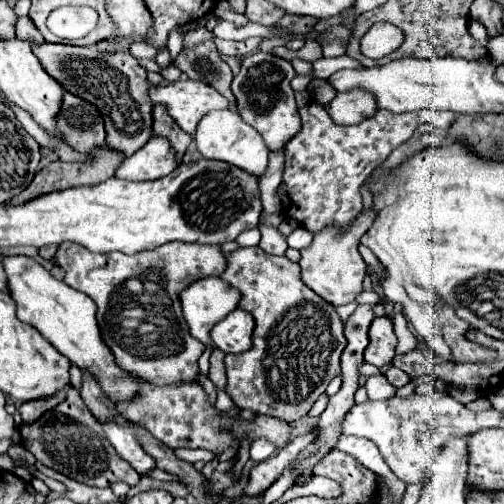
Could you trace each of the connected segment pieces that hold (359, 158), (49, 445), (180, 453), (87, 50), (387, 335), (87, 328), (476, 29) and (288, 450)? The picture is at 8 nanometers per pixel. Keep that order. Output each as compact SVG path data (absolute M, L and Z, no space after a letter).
M312 100L300 108L302 130L284 150L284 180L278 188L282 200L282 212L294 218L310 232L318 232L328 224L348 226L362 212L360 186L380 166L388 154L410 140L420 124L434 124L438 128L448 128L454 122L454 112L438 110L418 110L394 114L390 110L378 110L370 120L358 126L338 126L326 112L324 104Z
M74 388L68 390L68 398L62 404L46 412L38 422L20 424L20 436L22 436L22 446L28 452L32 452L38 462L82 484L106 488L112 482L122 480L128 486L136 486L140 480L140 474L128 462L122 462L122 458L118 458L106 434L102 434L102 424L96 418L92 418L90 410L86 410L82 402L80 392Z
M178 448L178 450L174 450L174 452L176 452L176 456L178 456L180 460L190 462L190 464L194 464L194 462L198 462L198 460L202 460L202 462L210 462L210 460L218 458L218 452L208 452L208 450L202 450L202 448L198 448L198 450Z
M34 44L34 54L38 56L44 70L56 78L68 92L92 102L102 112L104 124L106 124L106 146L110 150L116 150L124 156L132 156L140 146L146 144L146 140L152 136L152 102L148 96L150 82L146 80L146 70L138 66L138 60L128 52L118 54L102 54L96 48L90 46L66 46L66 44Z
M388 316L374 318L374 322L370 326L370 344L364 352L364 360L378 368L390 364L394 358L396 342L398 340L396 340L396 334L392 328L392 320Z
M6 256L2 260L6 276L8 276L8 288L12 298L18 306L18 318L30 326L34 326L62 356L66 356L72 364L76 364L80 370L86 370L88 374L94 374L98 378L98 384L102 386L102 392L116 404L130 402L138 390L138 378L126 370L122 370L114 362L112 350L104 344L98 322L96 322L96 306L94 302L70 288L66 282L56 280L50 276L46 268L42 268L38 262L26 256Z
M470 20L469 21L469 32L471 35L480 43L483 43L484 47L487 46L487 32L486 28L480 22L476 20Z
M316 430L306 432L302 436L296 436L292 442L288 442L272 458L268 458L264 462L258 462L250 472L250 478L248 478L248 484L242 492L242 496L254 498L254 496L260 496L264 490L268 490L278 480L282 470L314 440L316 440Z

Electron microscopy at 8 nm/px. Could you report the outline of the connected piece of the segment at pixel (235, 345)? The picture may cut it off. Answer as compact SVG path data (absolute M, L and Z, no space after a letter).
M236 308L224 320L220 320L210 334L216 348L220 348L224 354L240 354L250 348L252 330L254 330L252 314L244 312L242 308Z

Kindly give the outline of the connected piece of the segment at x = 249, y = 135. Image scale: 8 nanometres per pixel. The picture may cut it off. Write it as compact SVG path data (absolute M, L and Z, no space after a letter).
M212 110L206 114L198 124L196 144L204 158L228 162L240 170L246 170L248 174L254 174L256 178L262 178L268 170L268 148L262 136L252 126L242 122L242 118L232 110Z

